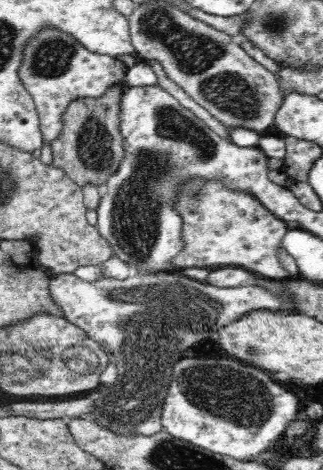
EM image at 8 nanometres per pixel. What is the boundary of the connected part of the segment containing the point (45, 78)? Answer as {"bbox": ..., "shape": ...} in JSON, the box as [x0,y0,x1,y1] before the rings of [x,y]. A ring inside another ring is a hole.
{"bbox":[18,26,128,144],"shape":[[[45,26],[26,40],[18,68],[21,84],[34,100],[42,142],[52,144],[65,129],[65,112],[75,100],[101,98],[115,84],[124,84],[128,67],[118,58],[90,52],[75,36],[56,26]]]}

